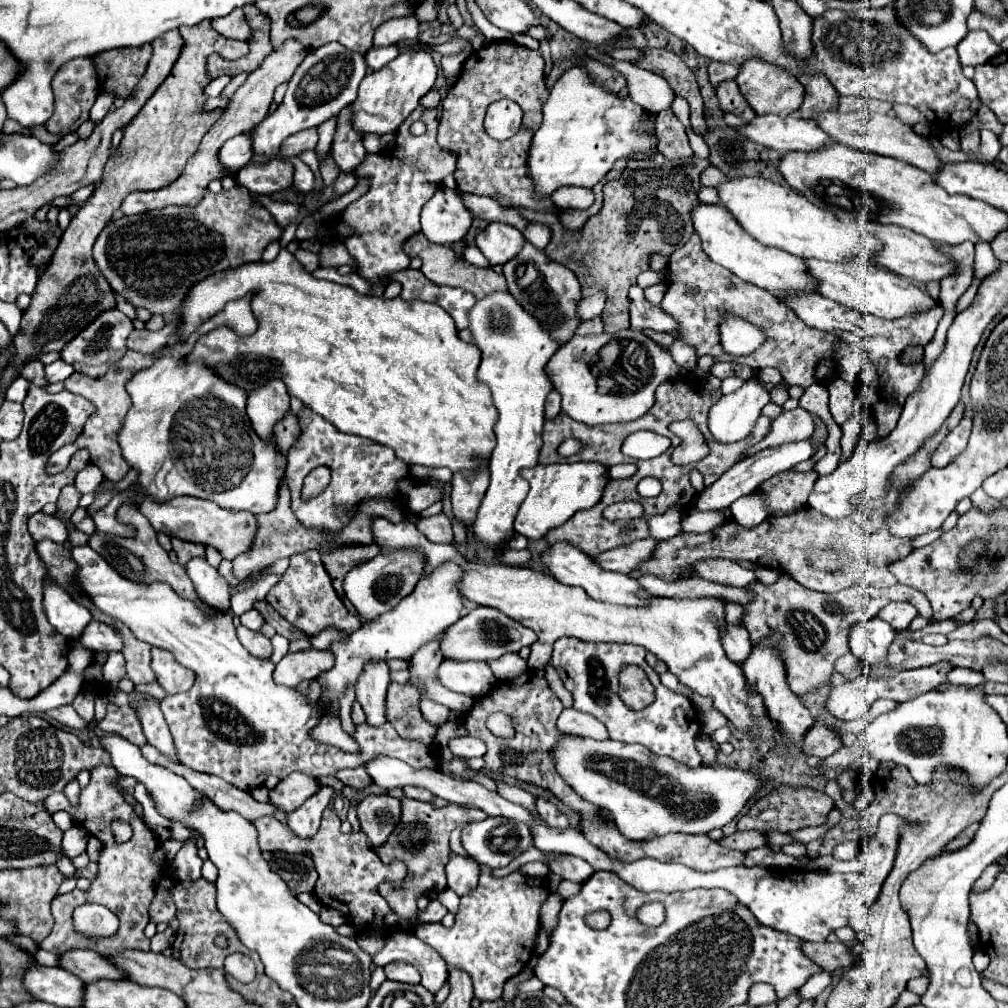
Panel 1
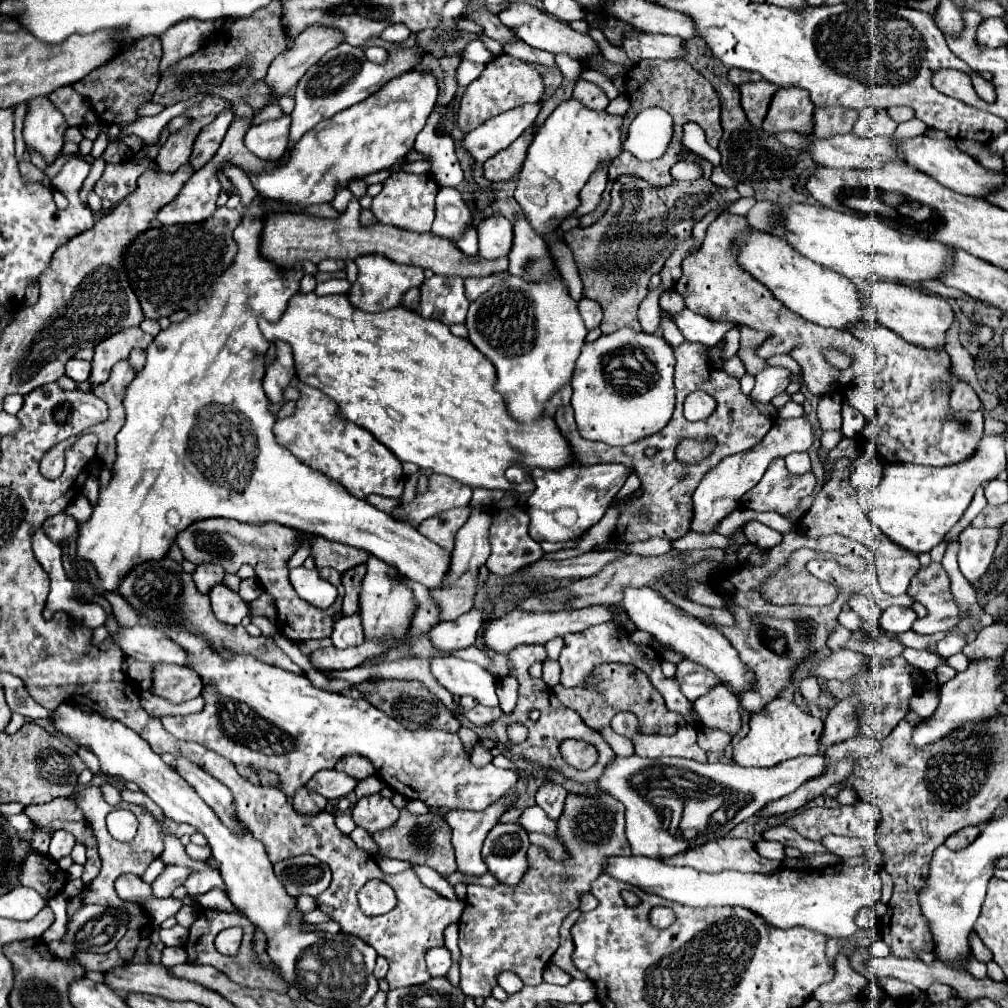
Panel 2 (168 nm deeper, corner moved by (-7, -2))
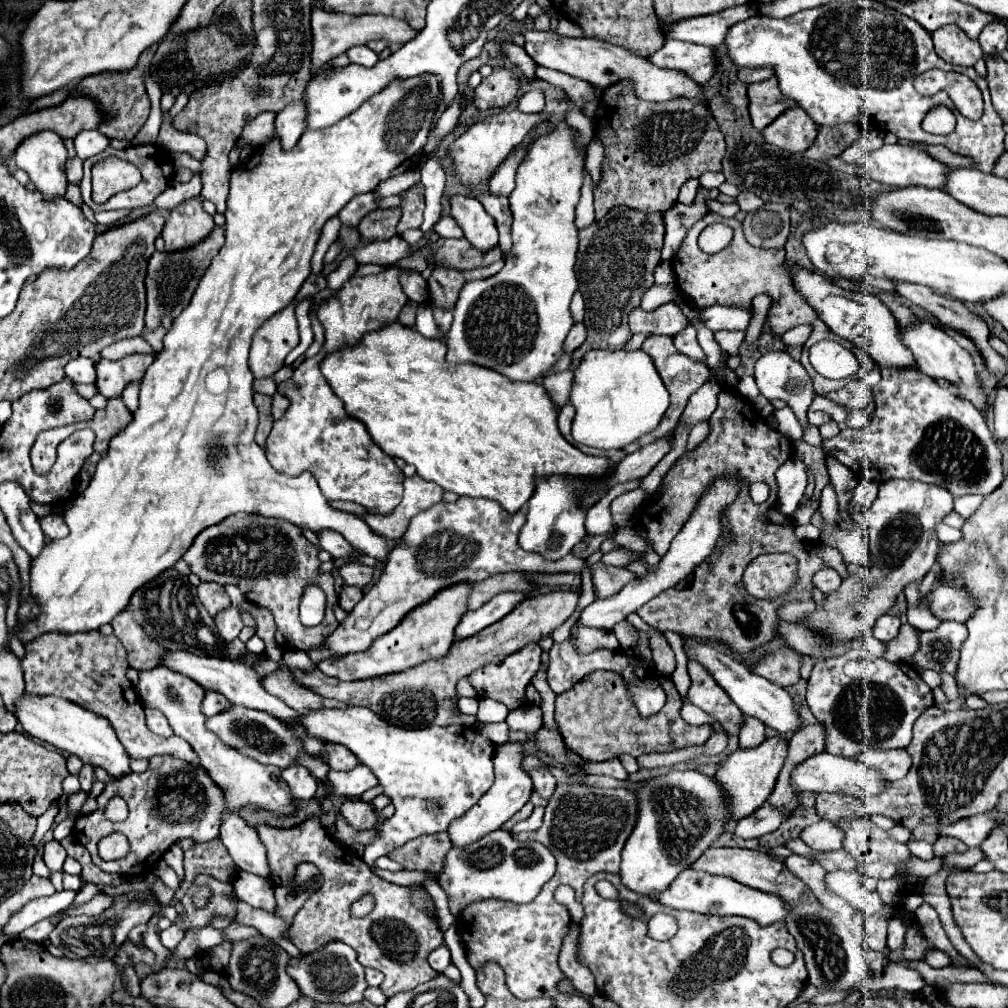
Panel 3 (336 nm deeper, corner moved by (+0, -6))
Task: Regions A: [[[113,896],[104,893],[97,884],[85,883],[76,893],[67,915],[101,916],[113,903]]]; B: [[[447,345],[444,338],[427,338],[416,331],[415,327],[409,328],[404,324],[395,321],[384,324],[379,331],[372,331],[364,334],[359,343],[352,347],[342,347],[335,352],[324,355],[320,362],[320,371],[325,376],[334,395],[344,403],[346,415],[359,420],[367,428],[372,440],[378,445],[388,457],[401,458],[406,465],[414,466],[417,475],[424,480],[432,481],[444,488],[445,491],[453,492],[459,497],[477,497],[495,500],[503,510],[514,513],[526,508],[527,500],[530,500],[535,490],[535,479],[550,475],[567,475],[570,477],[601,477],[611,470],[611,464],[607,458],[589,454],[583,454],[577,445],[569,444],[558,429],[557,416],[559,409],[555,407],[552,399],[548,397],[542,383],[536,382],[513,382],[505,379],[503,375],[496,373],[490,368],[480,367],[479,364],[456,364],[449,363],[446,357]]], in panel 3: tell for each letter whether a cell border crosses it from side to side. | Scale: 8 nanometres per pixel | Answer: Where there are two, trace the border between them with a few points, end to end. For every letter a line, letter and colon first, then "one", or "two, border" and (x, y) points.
A: two, border (103, 893), (98, 893), (85, 903), (71, 907)
B: one

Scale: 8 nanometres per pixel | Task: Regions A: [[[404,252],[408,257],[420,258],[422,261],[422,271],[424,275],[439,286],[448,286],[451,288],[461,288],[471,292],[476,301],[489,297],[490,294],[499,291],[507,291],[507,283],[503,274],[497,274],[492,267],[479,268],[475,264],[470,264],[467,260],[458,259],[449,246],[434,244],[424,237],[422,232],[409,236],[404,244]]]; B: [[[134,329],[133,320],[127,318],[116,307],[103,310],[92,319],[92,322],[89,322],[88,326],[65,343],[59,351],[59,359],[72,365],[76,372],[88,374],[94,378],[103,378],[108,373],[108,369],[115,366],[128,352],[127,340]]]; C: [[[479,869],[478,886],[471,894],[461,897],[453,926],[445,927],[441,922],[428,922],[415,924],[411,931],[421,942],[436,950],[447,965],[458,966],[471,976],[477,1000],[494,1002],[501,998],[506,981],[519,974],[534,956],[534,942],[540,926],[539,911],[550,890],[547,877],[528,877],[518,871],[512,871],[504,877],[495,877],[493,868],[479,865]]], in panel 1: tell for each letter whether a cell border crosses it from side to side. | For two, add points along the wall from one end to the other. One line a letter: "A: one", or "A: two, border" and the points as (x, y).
A: one
B: one
C: one

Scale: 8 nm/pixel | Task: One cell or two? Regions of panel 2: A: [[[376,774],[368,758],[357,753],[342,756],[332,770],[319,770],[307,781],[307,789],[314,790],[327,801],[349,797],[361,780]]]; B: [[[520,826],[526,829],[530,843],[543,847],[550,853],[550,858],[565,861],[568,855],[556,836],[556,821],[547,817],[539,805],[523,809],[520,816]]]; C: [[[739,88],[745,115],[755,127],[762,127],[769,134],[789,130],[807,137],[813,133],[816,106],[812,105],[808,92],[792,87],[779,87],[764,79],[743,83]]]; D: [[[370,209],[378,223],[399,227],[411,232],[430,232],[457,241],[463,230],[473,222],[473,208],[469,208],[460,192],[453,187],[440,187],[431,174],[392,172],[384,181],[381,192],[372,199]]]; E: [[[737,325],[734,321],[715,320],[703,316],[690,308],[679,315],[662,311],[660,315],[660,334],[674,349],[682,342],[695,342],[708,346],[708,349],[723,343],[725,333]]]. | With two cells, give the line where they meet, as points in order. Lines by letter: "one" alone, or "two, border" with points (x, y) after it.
A: two, border (334, 769), (345, 771), (360, 780)
B: two, border (527, 831), (547, 832), (557, 839)
C: two, border (780, 87), (772, 97), (762, 119), (762, 126)
D: two, border (440, 187), (435, 197), (435, 213), (431, 230)
E: two, border (672, 315), (671, 318), (685, 341)

